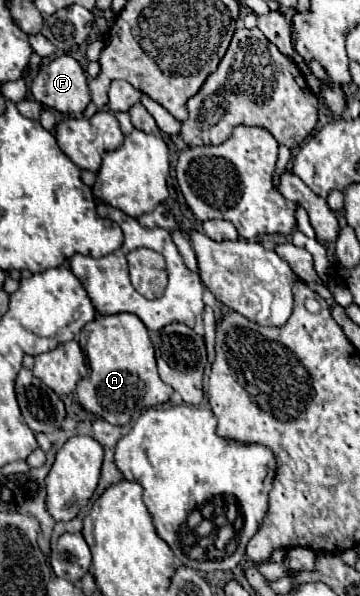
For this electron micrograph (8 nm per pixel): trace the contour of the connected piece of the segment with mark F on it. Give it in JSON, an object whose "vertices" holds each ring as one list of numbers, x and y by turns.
{"vertices":[[66,54,40,68,30,90,36,102,62,114,80,116,90,102,84,70,72,56]]}

